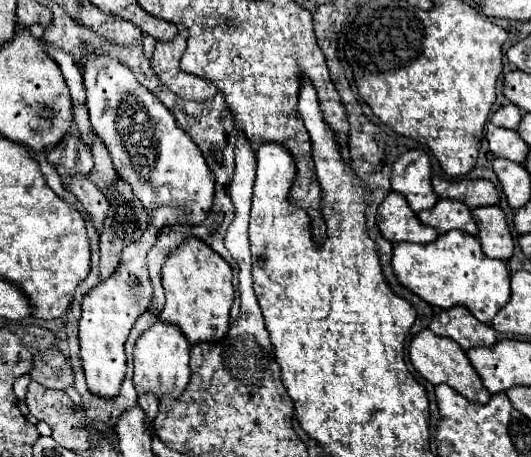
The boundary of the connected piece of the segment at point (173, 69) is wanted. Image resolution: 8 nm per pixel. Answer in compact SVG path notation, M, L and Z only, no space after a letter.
M182 27L172 41L158 41L154 55L150 59L152 67L154 67L156 75L160 77L160 81L164 81L164 85L168 89L172 89L178 97L194 99L194 101L212 99L218 91L216 85L212 85L210 81L204 81L202 77L196 77L192 73L188 75L180 69L180 59L186 49L186 41L188 41L186 27Z

